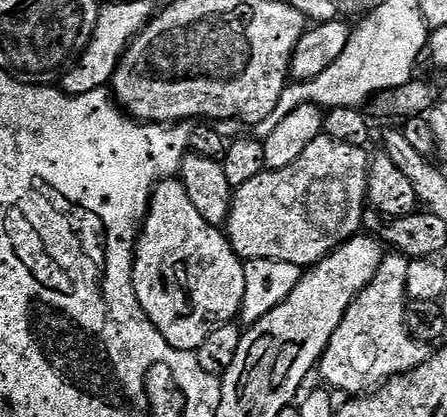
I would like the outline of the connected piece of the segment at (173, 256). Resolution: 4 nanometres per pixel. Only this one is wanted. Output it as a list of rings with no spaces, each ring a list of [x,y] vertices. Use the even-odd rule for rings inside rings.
[[[164,178],[152,190],[147,216],[135,243],[131,279],[135,285],[139,309],[145,311],[169,345],[178,350],[198,351],[212,331],[240,317],[242,296],[245,295],[244,263],[244,259],[231,247],[226,233],[210,226],[201,217],[201,212],[193,208],[193,200],[189,200],[189,192],[185,192],[182,182],[175,178]]]

